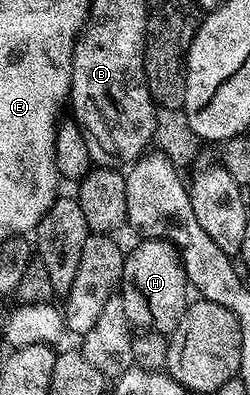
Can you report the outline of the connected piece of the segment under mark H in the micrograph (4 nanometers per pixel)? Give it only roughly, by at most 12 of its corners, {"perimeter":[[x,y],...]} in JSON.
{"perimeter":[[168,240],[128,249],[119,295],[130,324],[168,334],[191,296]]}

